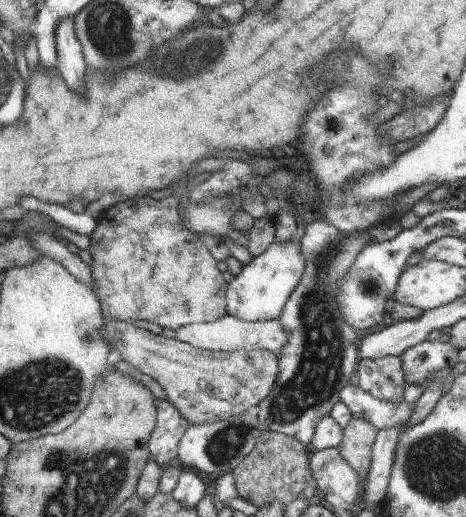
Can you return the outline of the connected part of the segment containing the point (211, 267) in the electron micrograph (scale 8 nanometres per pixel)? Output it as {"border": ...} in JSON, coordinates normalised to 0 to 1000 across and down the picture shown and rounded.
{"border":[[[371,375],[365,381],[354,379],[350,385],[333,387],[322,377],[290,379],[285,383],[264,383],[249,397],[240,397],[212,418],[208,439],[204,447],[193,455],[193,476],[189,480],[195,489],[195,528],[200,528],[200,540],[204,540],[204,571],[215,586],[215,600],[221,607],[225,621],[279,623],[285,625],[294,617],[311,617],[333,625],[358,642],[373,642],[388,632],[397,632],[401,627],[416,627],[427,623],[455,623],[466,617],[474,617],[485,607],[485,563],[489,549],[479,542],[479,513],[468,509],[453,487],[448,485],[448,474],[429,464],[421,455],[414,455],[388,427],[386,412],[382,410],[384,375]]]}

